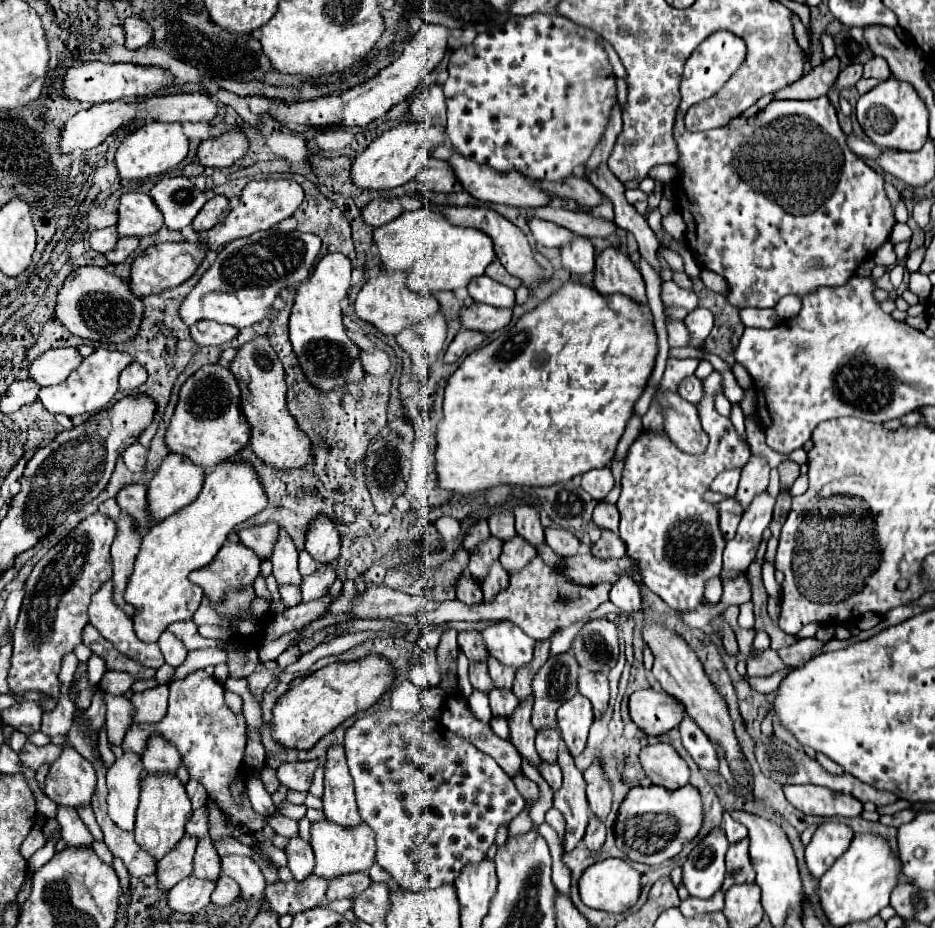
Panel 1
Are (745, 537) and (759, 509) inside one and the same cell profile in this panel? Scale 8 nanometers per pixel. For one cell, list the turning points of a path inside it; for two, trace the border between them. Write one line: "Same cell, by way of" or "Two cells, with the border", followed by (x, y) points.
Same cell, by way of (745, 520)

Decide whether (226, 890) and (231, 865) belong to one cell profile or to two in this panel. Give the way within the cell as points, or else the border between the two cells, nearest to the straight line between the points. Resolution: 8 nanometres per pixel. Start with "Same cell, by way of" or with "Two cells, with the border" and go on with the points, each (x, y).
Two cells, with the border (222, 874), (232, 878), (232, 880), (234, 880), (234, 882), (238, 884), (240, 895), (237, 897), (237, 901)

